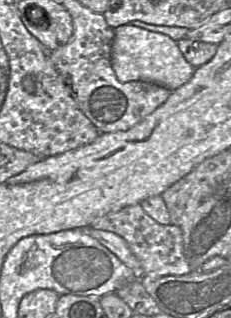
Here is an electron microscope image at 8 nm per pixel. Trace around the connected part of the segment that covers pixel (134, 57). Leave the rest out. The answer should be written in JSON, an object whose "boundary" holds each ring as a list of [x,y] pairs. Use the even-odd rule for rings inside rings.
{"boundary":[[[130,24],[121,25],[114,29],[111,66],[120,82],[149,82],[171,91],[187,83],[195,70],[183,56],[177,41],[165,34]]]}

